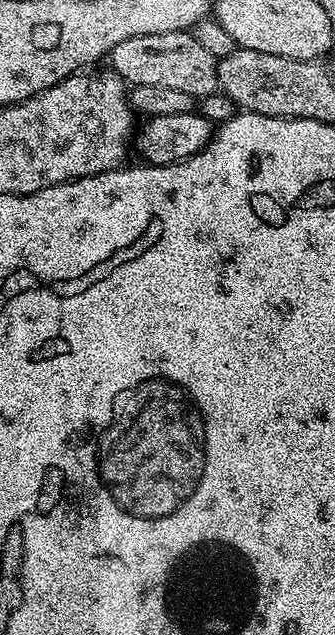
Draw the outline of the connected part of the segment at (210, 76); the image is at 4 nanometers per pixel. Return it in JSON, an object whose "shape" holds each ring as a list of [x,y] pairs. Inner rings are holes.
{"shape":[[[185,30],[132,36],[132,40],[124,40],[110,50],[108,66],[115,74],[125,78],[130,86],[152,84],[177,88],[180,92],[193,94],[198,100],[219,89],[218,59],[195,40],[193,33]]]}

